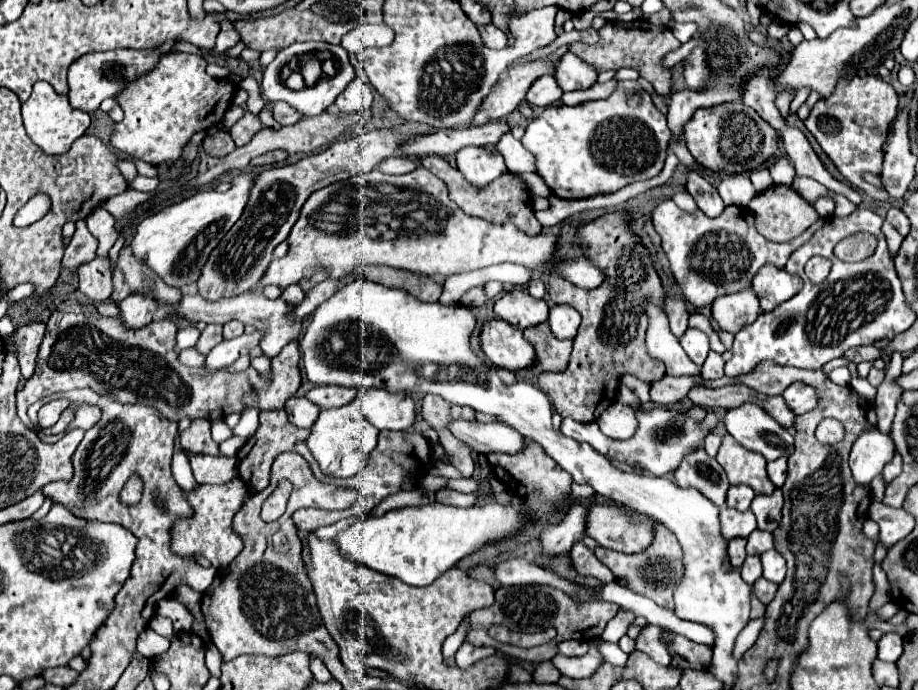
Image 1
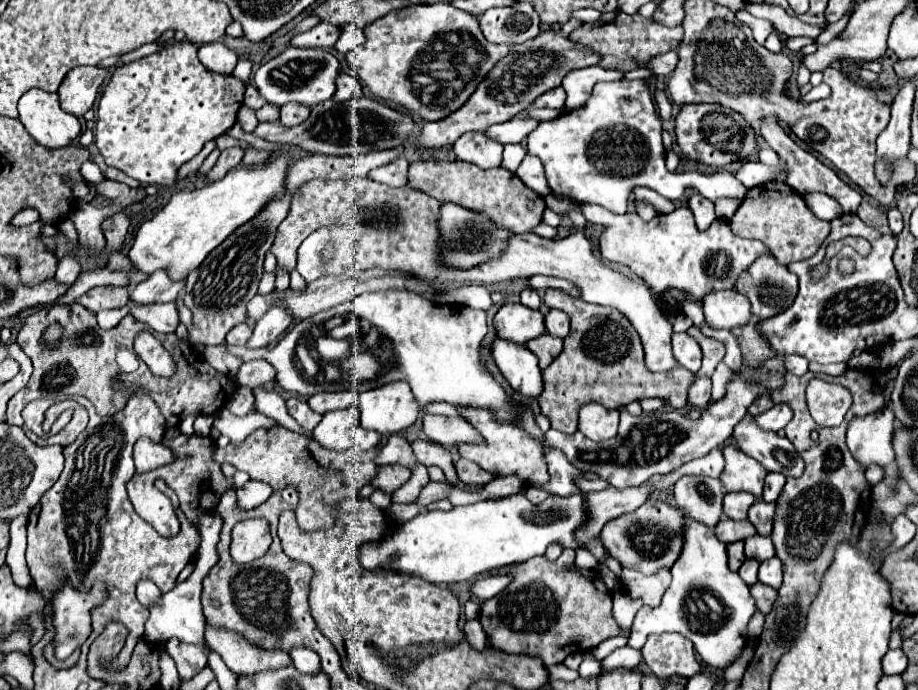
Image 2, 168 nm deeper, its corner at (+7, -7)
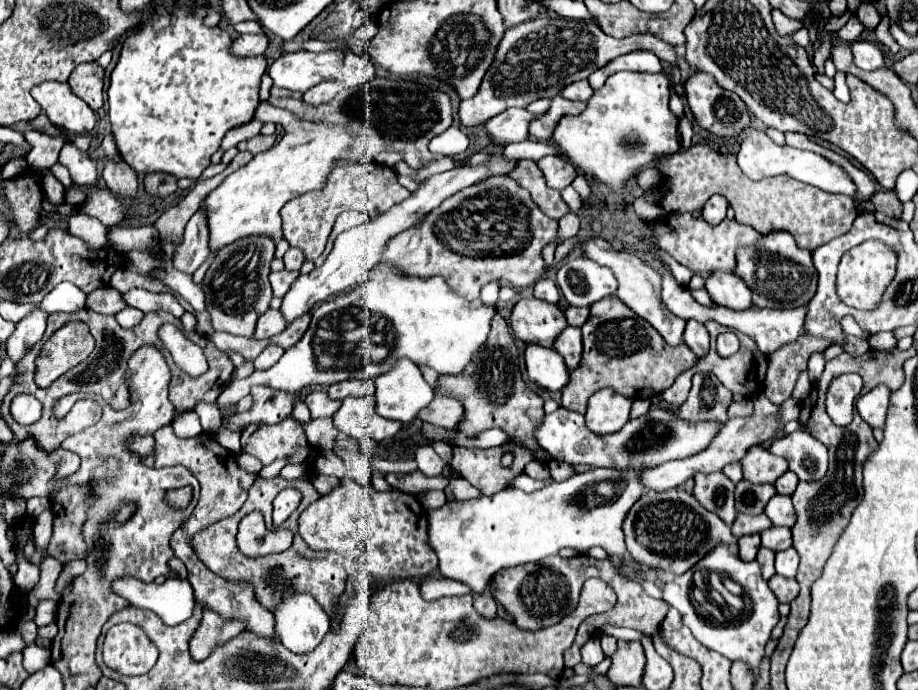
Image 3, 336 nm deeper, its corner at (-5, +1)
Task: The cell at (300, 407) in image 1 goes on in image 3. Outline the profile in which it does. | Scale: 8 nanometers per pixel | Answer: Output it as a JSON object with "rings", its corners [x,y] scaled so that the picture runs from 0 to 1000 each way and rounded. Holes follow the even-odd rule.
{"rings":[[[343,565],[334,571],[332,586],[337,588],[337,597],[341,606],[361,606],[369,591],[369,583],[363,583],[352,565]]]}

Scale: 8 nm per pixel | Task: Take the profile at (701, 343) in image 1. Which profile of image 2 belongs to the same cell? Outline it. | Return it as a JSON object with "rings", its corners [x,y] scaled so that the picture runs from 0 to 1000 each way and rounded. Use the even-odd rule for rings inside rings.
{"rings":[[[748,481],[733,484],[733,516],[755,542],[764,533],[764,504]]]}

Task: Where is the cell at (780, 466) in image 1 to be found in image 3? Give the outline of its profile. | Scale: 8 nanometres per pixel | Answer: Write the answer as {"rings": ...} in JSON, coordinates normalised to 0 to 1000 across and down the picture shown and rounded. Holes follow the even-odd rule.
{"rings":[[[857,681],[846,699],[844,699],[844,707],[846,707],[846,713],[849,716],[864,716],[866,713],[866,707],[868,707],[868,699],[870,699],[870,693],[862,684],[862,681]]]}

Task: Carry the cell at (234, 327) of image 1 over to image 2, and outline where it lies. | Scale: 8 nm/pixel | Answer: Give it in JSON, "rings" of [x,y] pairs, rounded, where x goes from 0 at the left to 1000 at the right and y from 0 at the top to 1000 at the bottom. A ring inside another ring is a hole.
{"rings":[[[267,467],[256,472],[249,484],[247,484],[247,499],[256,499],[256,501],[267,501],[269,493],[273,490],[273,481],[276,475],[271,475]]]}

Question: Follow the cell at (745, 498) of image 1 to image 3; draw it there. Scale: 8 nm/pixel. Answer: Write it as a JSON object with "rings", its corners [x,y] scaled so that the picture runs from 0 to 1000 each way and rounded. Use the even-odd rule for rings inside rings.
{"rings":[[[807,696],[801,707],[801,733],[803,742],[812,745],[829,745],[838,722],[844,719],[842,701],[818,701],[814,696]]]}

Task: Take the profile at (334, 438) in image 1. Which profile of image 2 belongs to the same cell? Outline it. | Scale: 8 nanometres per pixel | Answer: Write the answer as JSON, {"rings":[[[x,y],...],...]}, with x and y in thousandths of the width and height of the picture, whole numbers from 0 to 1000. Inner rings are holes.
{"rings":[[[385,586],[376,594],[365,594],[352,600],[352,609],[341,623],[343,638],[358,652],[404,652],[415,641],[415,629],[398,623],[391,614],[391,591]]]}

